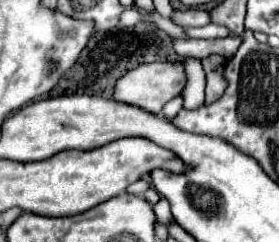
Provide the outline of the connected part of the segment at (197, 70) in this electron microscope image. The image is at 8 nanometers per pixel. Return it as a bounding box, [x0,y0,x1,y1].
[183,58,205,110]

